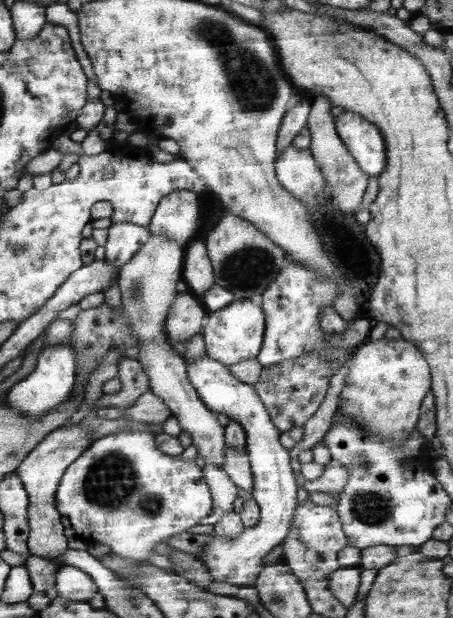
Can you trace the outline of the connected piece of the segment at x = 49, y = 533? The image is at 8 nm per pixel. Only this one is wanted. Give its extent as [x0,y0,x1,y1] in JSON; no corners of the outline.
[17,421,92,570]

